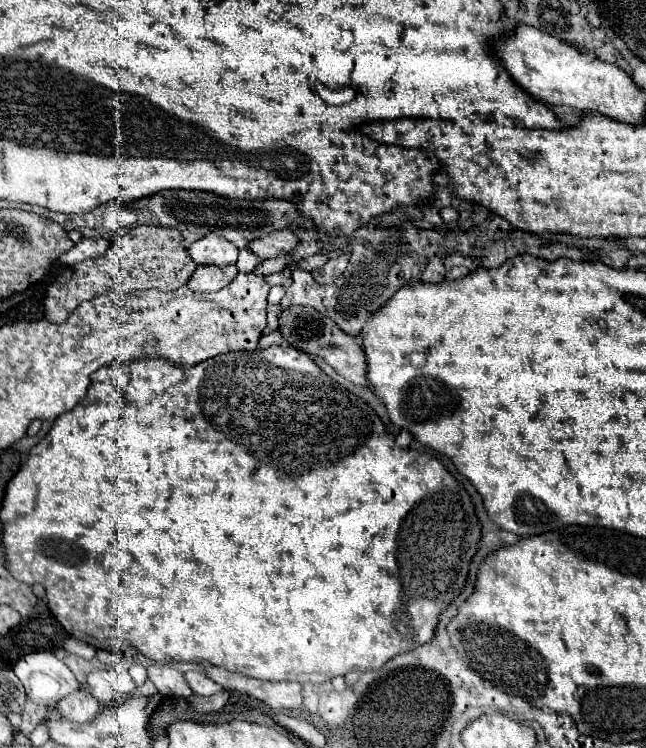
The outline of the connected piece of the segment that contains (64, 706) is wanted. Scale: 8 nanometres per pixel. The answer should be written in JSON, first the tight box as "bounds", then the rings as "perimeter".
{"bounds":[56,689,100,723],"perimeter":[[[78,689],[78,691],[66,695],[64,699],[60,699],[56,709],[58,709],[58,713],[62,713],[62,717],[66,717],[70,721],[90,723],[96,717],[96,713],[100,711],[100,703],[96,697],[92,697],[84,689]]]}

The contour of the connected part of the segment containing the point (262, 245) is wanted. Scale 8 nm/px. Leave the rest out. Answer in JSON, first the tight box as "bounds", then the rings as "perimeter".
{"bounds":[248,229,298,259],"perimeter":[[[282,229],[282,231],[274,231],[266,237],[258,237],[258,239],[250,241],[248,249],[260,259],[272,259],[272,257],[288,255],[296,245],[298,245],[296,233]]]}

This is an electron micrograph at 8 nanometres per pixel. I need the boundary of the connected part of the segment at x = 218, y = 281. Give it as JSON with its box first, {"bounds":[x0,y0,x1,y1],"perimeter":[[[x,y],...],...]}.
{"bounds":[188,265,238,291],"perimeter":[[[226,265],[226,267],[196,267],[192,277],[188,279],[188,287],[192,291],[218,291],[220,287],[228,285],[234,277],[238,275],[236,265]]]}

